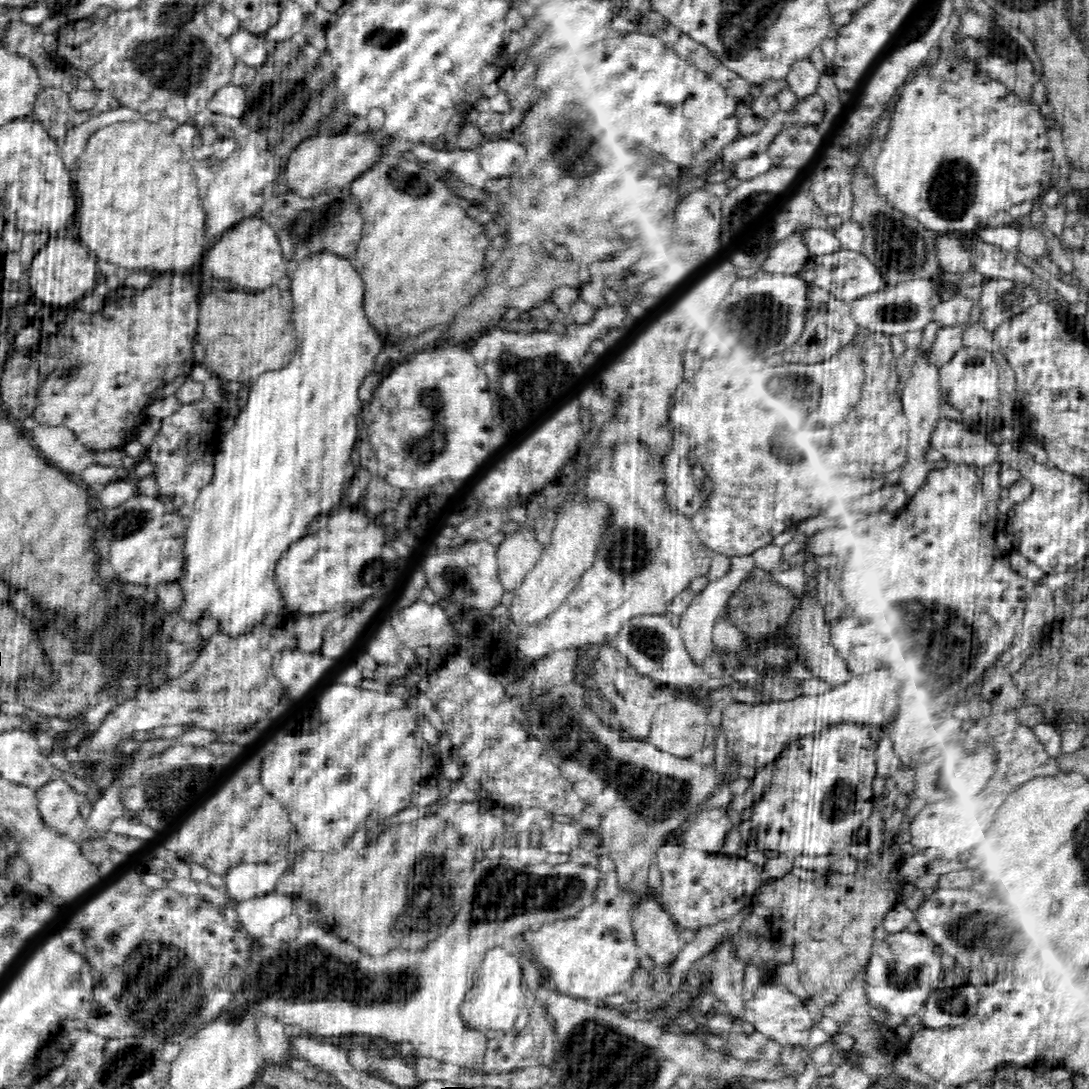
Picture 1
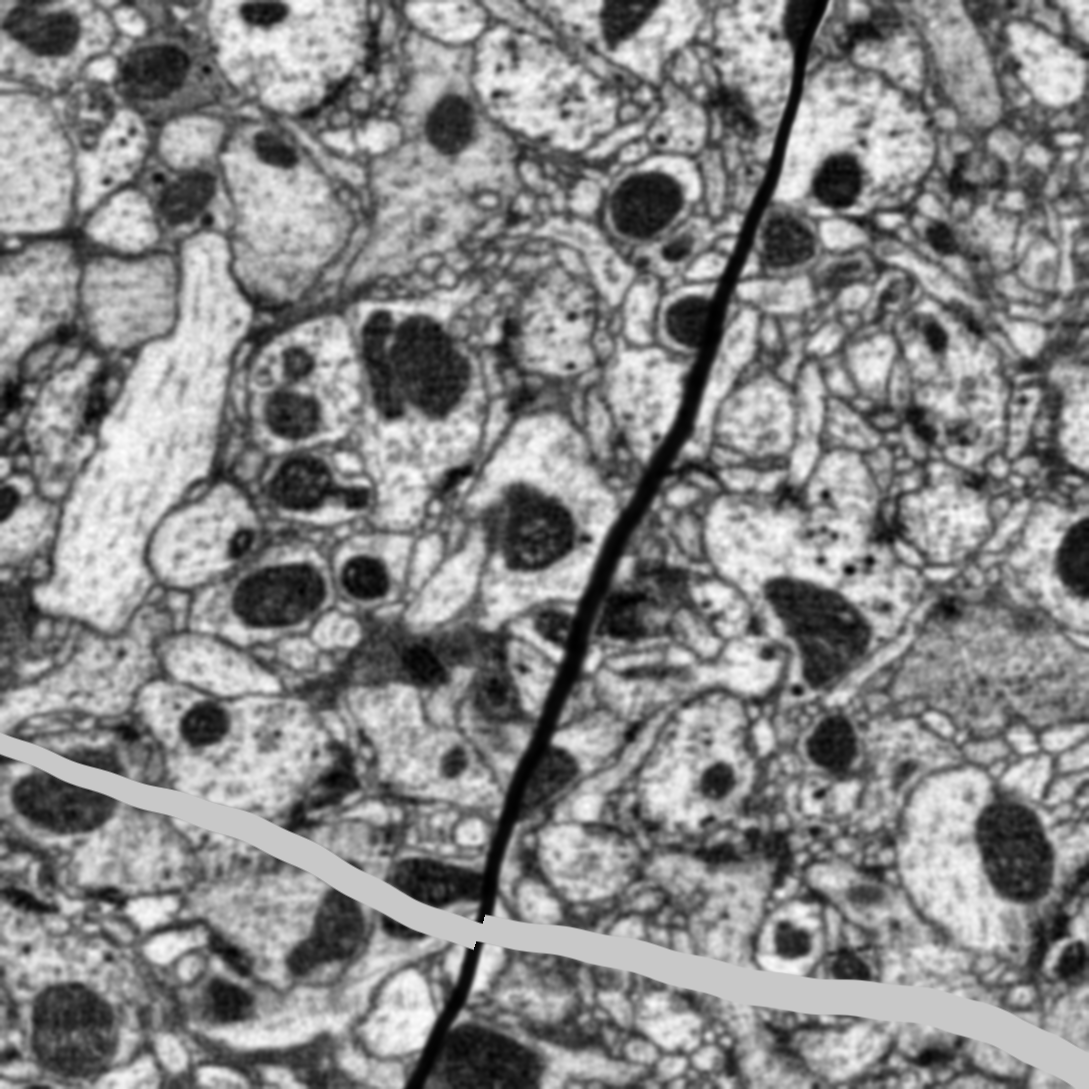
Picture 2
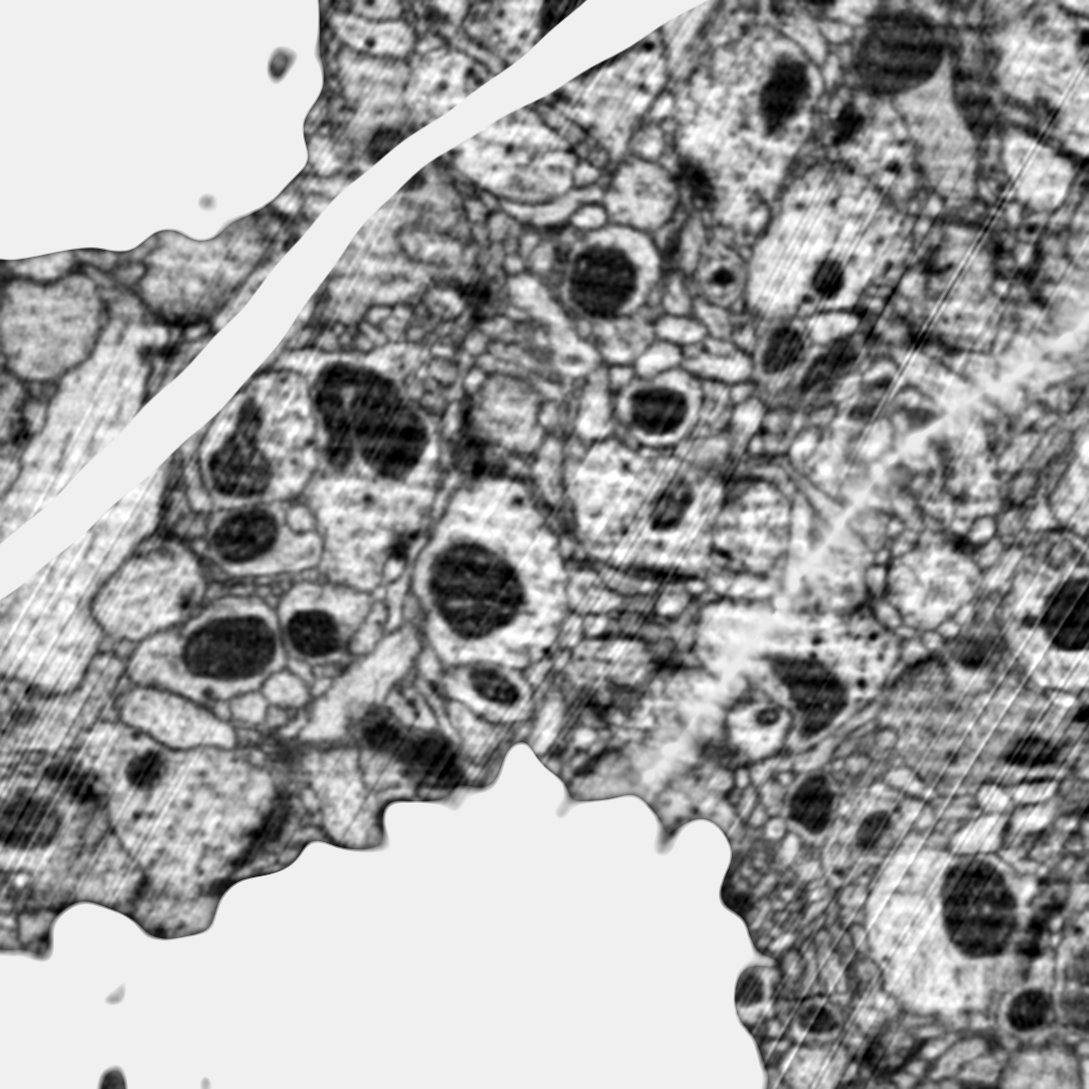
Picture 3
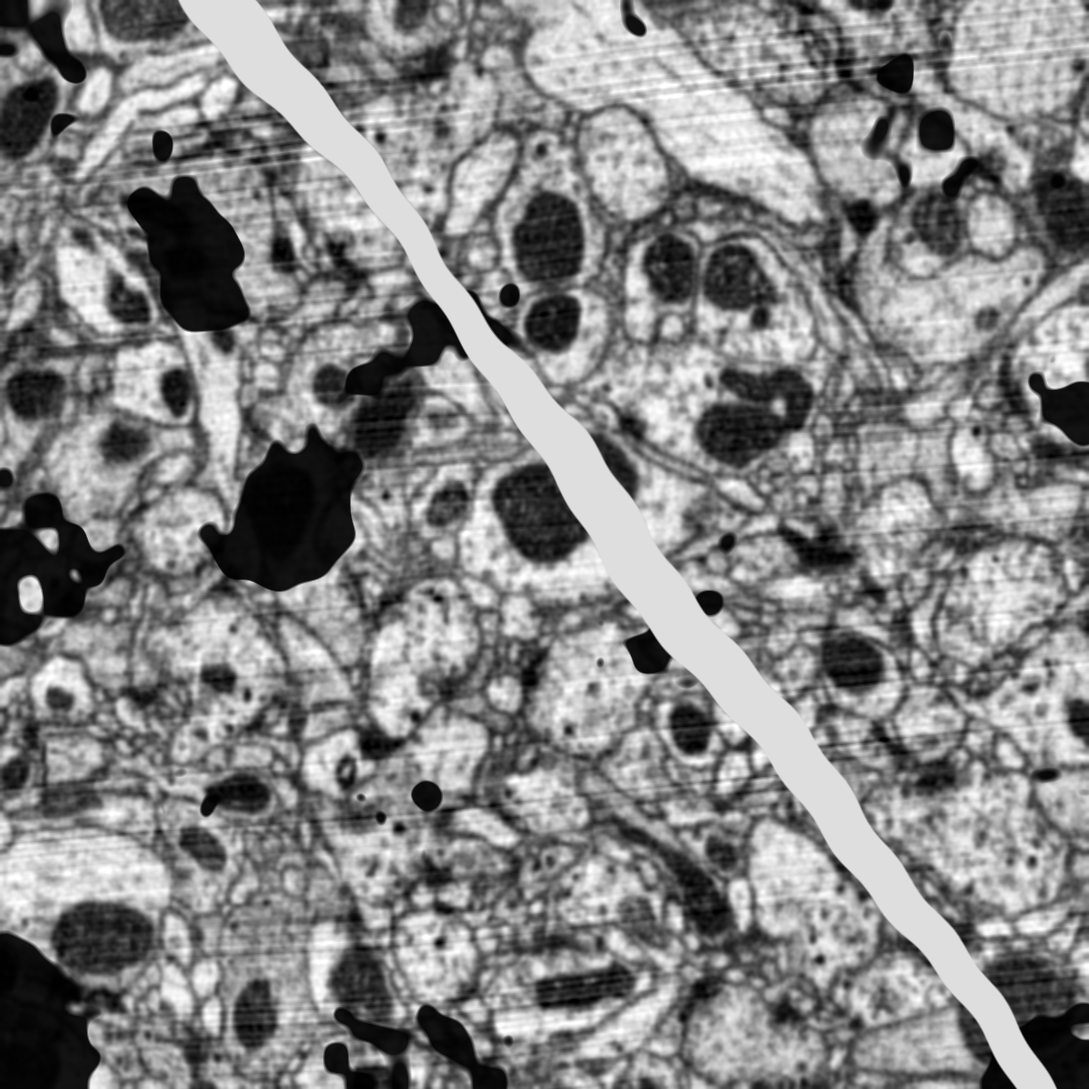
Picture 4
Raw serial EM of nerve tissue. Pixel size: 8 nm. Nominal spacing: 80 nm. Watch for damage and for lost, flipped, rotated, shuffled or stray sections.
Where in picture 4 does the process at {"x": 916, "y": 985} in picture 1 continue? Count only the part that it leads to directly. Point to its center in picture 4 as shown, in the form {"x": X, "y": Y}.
{"x": 59, "y": 692}

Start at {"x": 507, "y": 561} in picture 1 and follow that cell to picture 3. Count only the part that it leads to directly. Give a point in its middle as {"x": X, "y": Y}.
{"x": 373, "y": 628}

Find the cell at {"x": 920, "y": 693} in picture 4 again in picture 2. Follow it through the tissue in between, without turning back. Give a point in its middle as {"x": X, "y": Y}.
{"x": 683, "y": 128}

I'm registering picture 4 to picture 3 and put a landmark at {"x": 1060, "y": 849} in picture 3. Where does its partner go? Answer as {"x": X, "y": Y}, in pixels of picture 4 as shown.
{"x": 154, "y": 1028}

